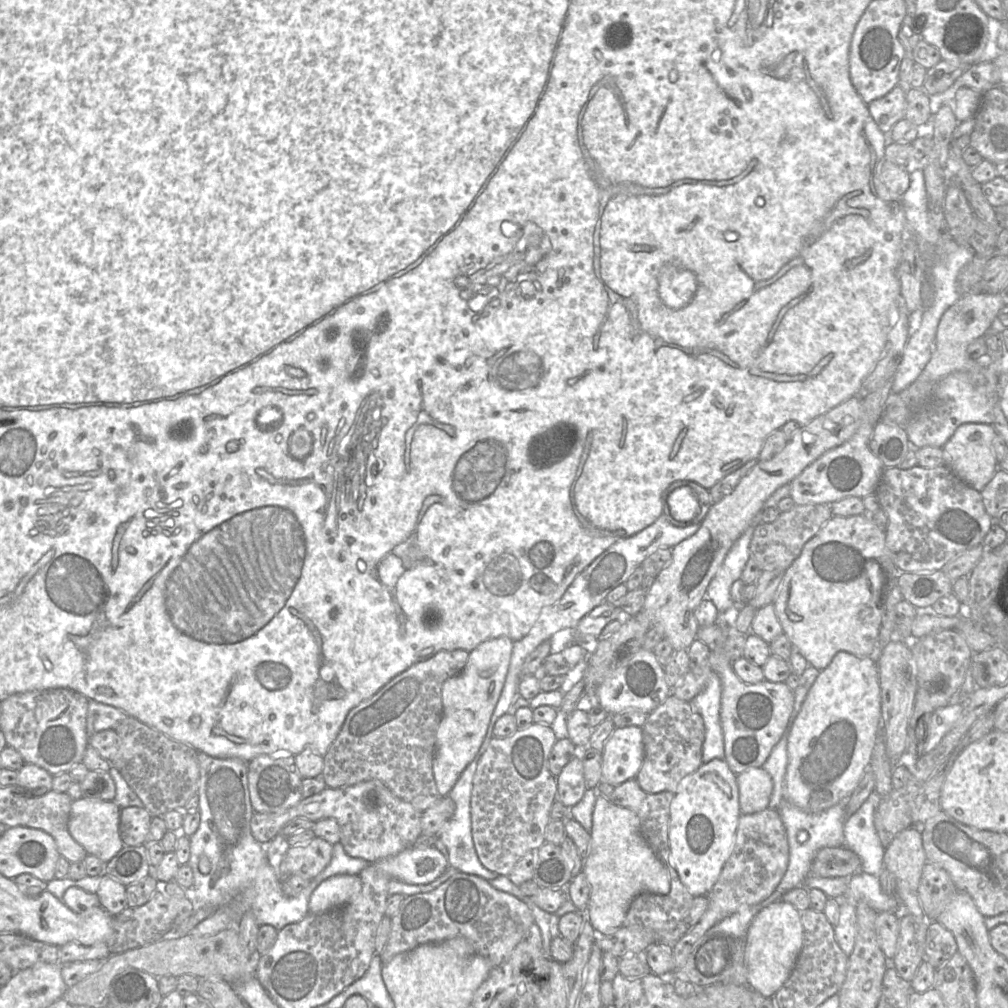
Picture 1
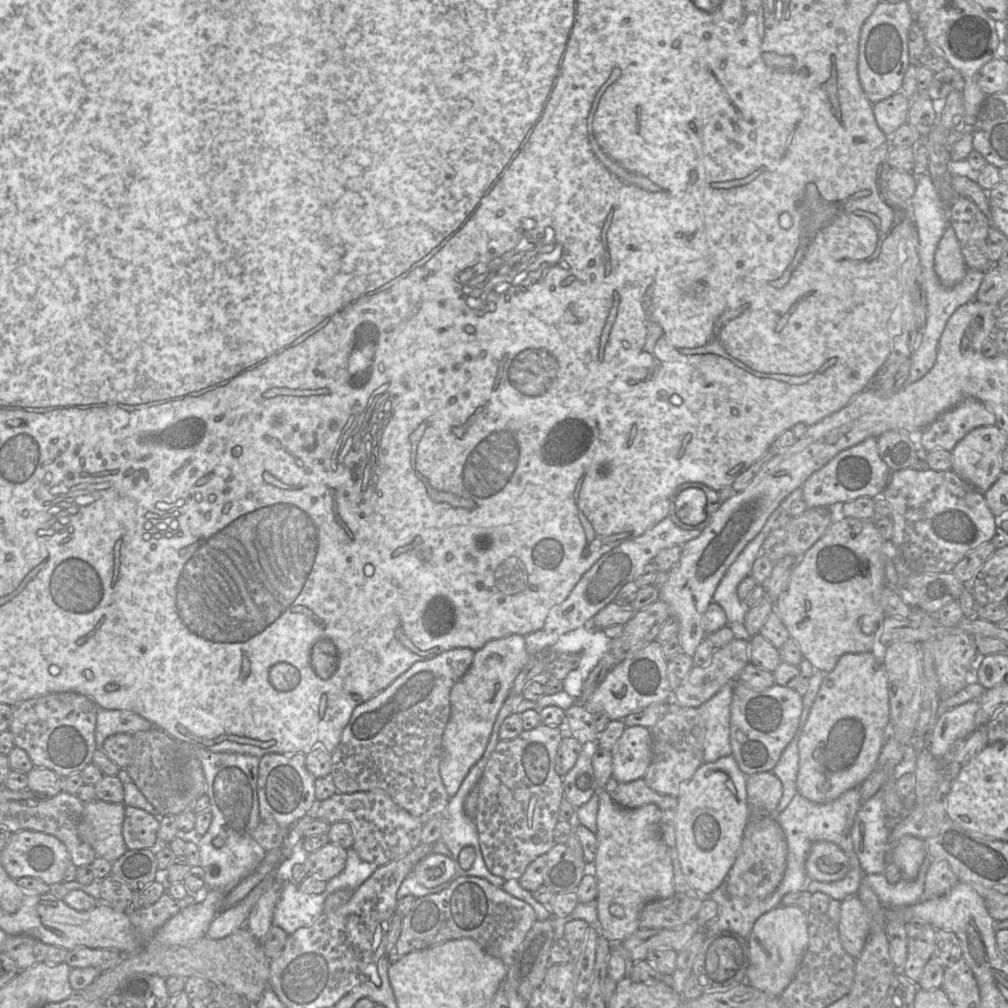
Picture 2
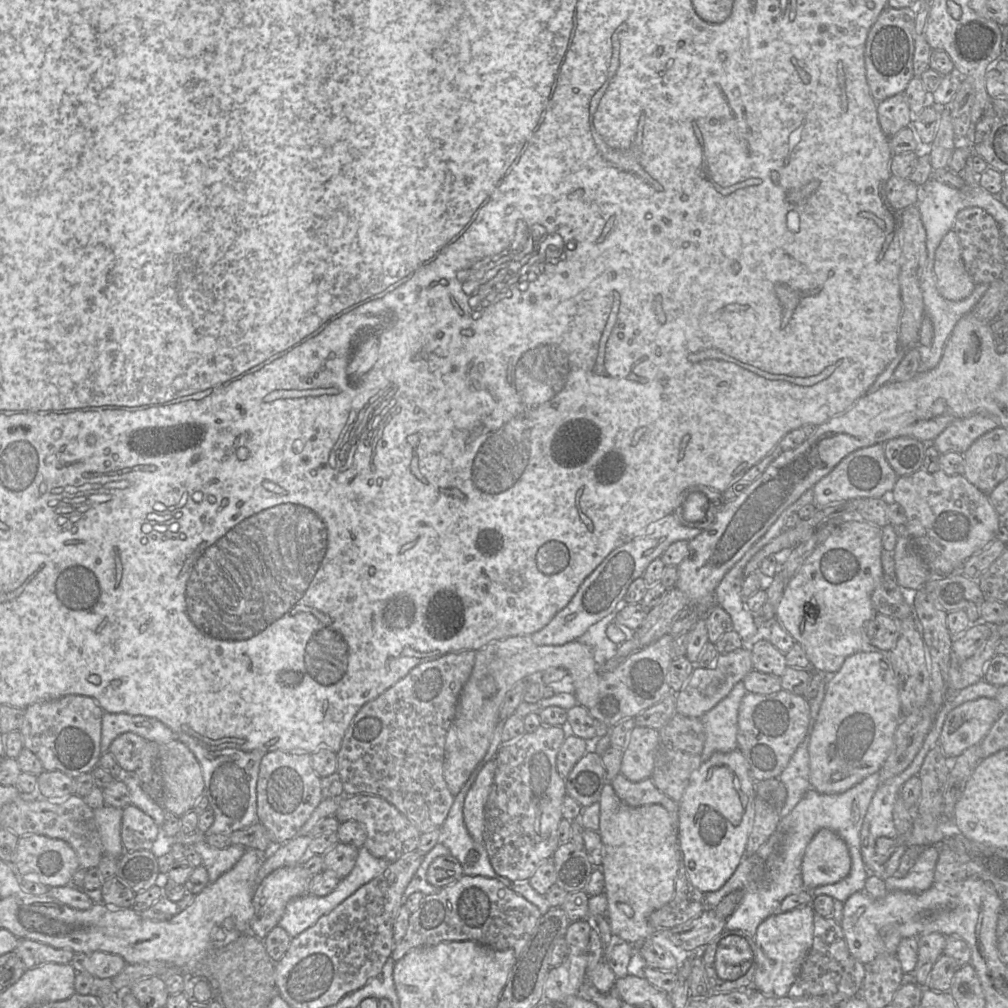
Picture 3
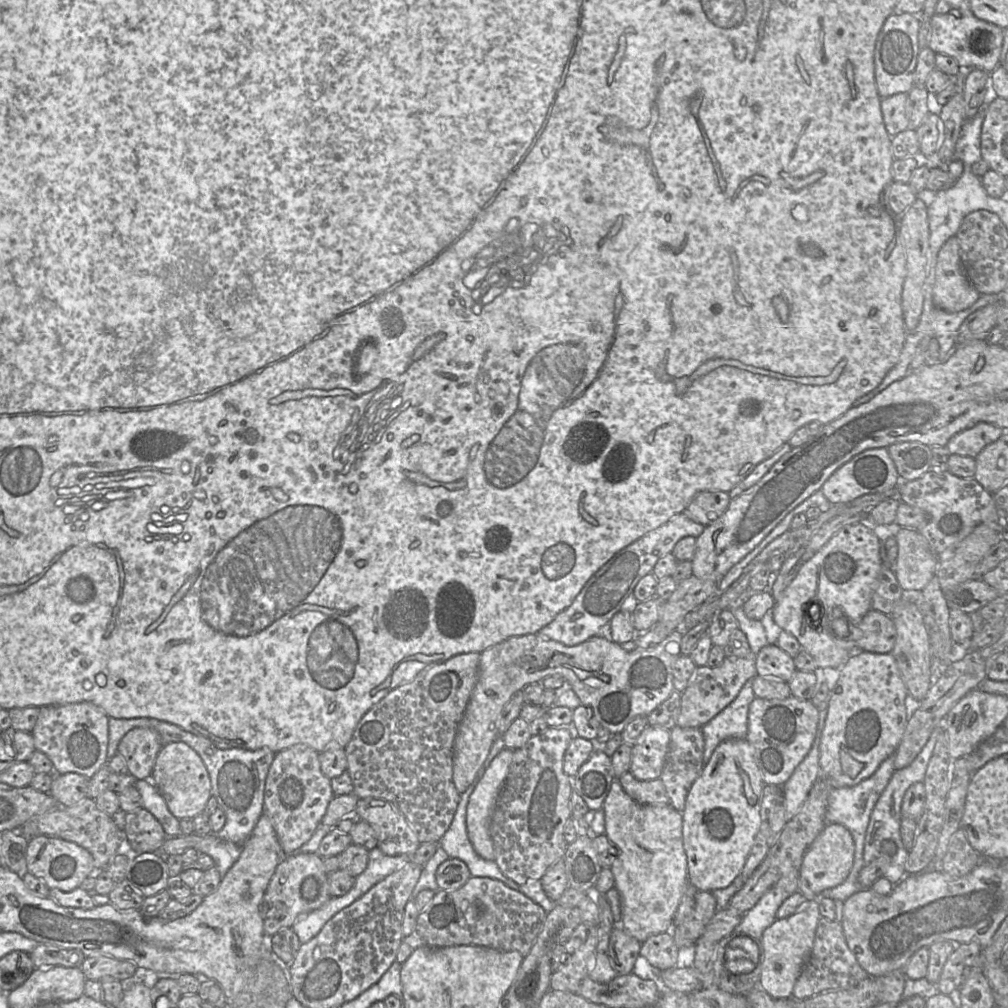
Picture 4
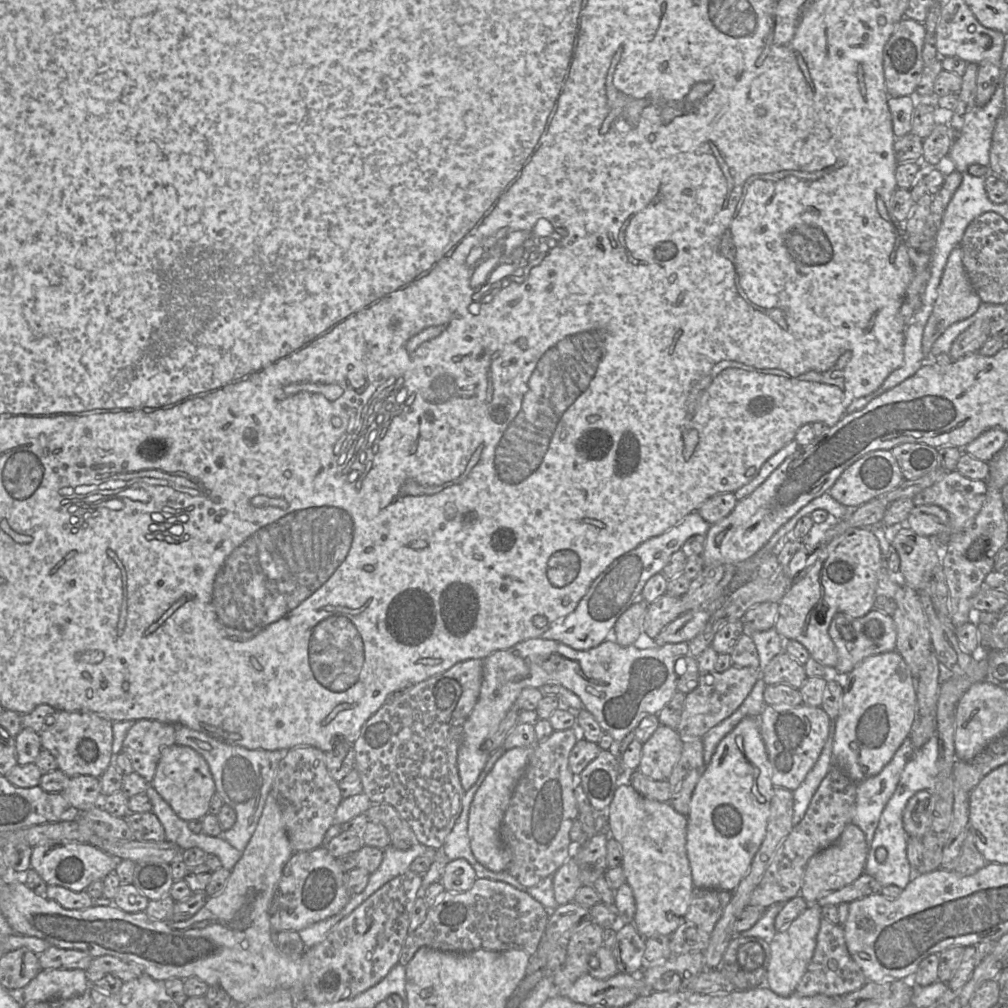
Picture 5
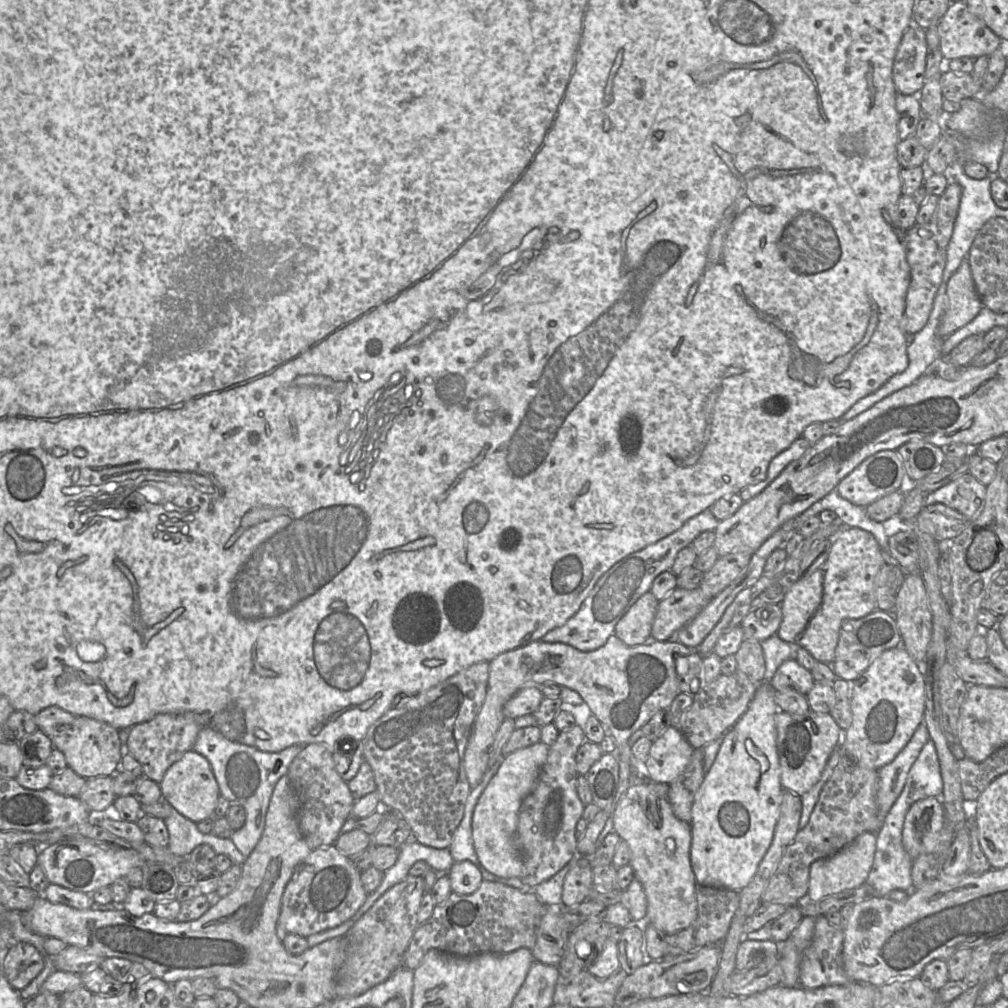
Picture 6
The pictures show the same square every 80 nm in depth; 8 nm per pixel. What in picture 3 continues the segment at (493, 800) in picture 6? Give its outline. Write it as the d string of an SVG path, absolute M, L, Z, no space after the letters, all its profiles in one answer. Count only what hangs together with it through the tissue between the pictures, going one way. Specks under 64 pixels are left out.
M491 759L478 774L464 801L464 824L477 843L483 843L485 805L494 782L496 759Z

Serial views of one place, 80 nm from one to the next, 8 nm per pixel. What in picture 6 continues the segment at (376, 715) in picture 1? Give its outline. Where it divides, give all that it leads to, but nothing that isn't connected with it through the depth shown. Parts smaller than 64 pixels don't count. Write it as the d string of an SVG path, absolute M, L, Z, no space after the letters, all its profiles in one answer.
M479 662L457 672L445 681L424 692L402 696L383 716L369 727L362 740L364 758L373 770L377 786L376 791L379 793L380 801L400 812L401 816L409 824L413 837L419 843L438 849L448 848L451 844L453 834L463 818L466 800L472 790L464 769L463 757L474 721L486 697L488 678L489 662Z

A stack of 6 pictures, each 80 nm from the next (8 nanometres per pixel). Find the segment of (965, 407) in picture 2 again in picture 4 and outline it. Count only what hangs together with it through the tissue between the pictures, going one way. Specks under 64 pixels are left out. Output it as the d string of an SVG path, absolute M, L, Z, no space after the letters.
M980 422L955 434L946 447L951 454L975 458L987 445L997 441L1005 431L998 426Z

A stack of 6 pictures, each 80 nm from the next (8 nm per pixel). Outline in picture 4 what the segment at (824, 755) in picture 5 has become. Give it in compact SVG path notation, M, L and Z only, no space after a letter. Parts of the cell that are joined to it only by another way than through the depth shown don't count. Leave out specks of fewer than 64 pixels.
M819 709L817 732L812 747L803 761L783 785L786 820L792 819L800 810L813 785L821 777L819 765L821 733L825 725L827 709Z

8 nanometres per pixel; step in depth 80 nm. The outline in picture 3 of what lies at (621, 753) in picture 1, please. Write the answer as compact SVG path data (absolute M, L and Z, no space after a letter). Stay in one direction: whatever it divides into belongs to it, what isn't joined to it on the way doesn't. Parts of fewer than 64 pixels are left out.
M636 726L623 750L620 774L633 782L650 778L658 742L657 729Z

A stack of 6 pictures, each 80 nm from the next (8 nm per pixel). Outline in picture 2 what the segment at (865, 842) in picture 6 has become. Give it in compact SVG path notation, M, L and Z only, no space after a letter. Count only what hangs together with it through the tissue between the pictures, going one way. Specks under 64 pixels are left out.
M828 841L813 843L805 863L810 880L833 882L843 879L850 869L847 854L836 844Z

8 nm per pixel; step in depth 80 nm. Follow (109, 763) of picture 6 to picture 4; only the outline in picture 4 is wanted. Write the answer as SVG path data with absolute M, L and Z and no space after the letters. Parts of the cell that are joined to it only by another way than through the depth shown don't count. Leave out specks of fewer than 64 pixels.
M88 701L40 708L31 731L34 746L52 762L56 774L77 773L92 777L108 761L109 716L96 704Z

